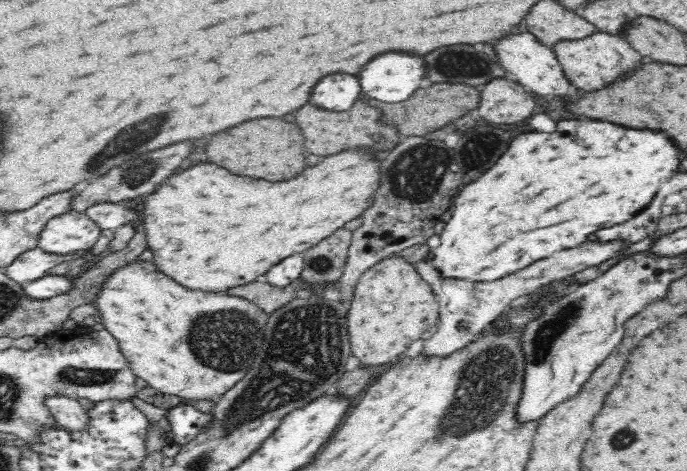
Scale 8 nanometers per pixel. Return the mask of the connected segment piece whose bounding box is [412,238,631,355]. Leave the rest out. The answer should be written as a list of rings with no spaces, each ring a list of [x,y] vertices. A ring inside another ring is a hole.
[[[608,240],[608,242],[584,242],[582,246],[568,248],[564,252],[552,254],[548,260],[540,260],[532,264],[532,268],[516,271],[504,279],[488,282],[465,282],[465,280],[444,279],[428,261],[420,260],[413,265],[420,277],[428,282],[439,304],[439,318],[433,331],[424,340],[424,353],[428,355],[447,355],[456,349],[462,348],[472,340],[478,340],[481,332],[511,304],[520,301],[525,294],[542,288],[552,281],[568,278],[578,272],[595,269],[601,262],[622,256],[628,248],[630,241]]]

